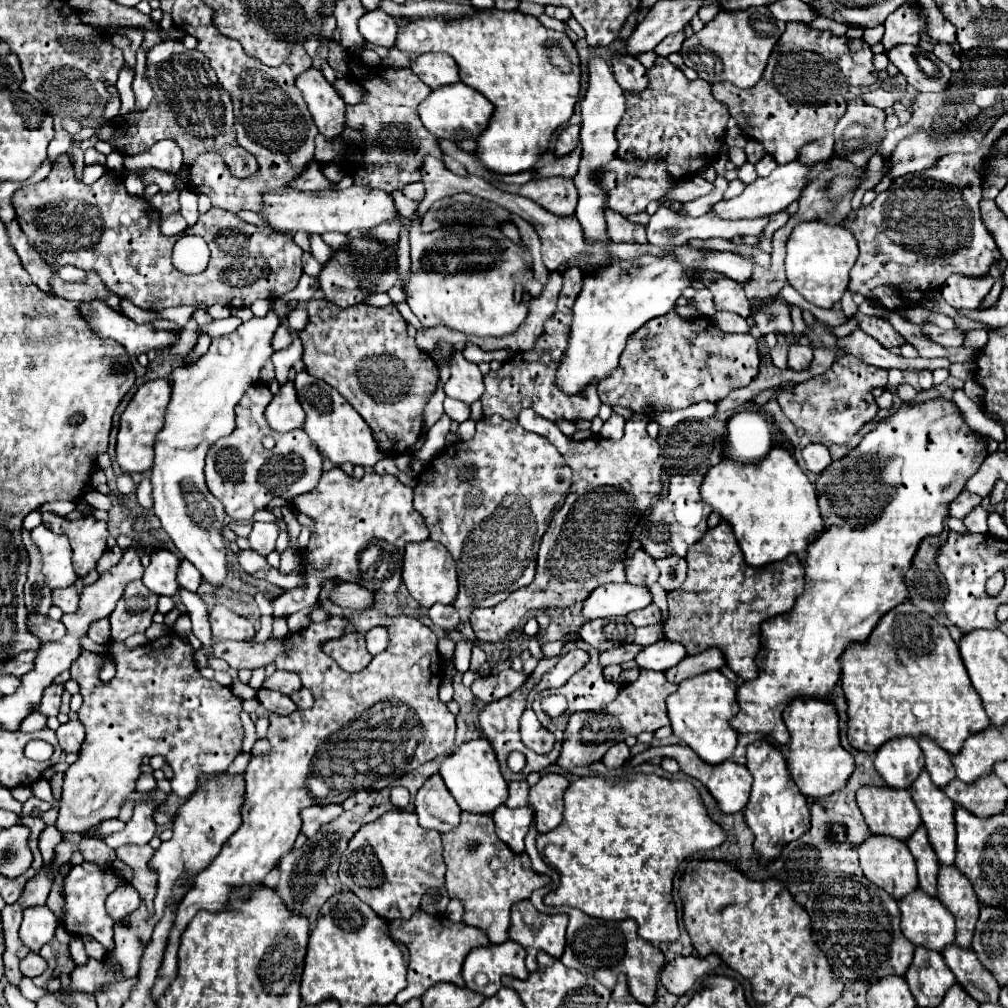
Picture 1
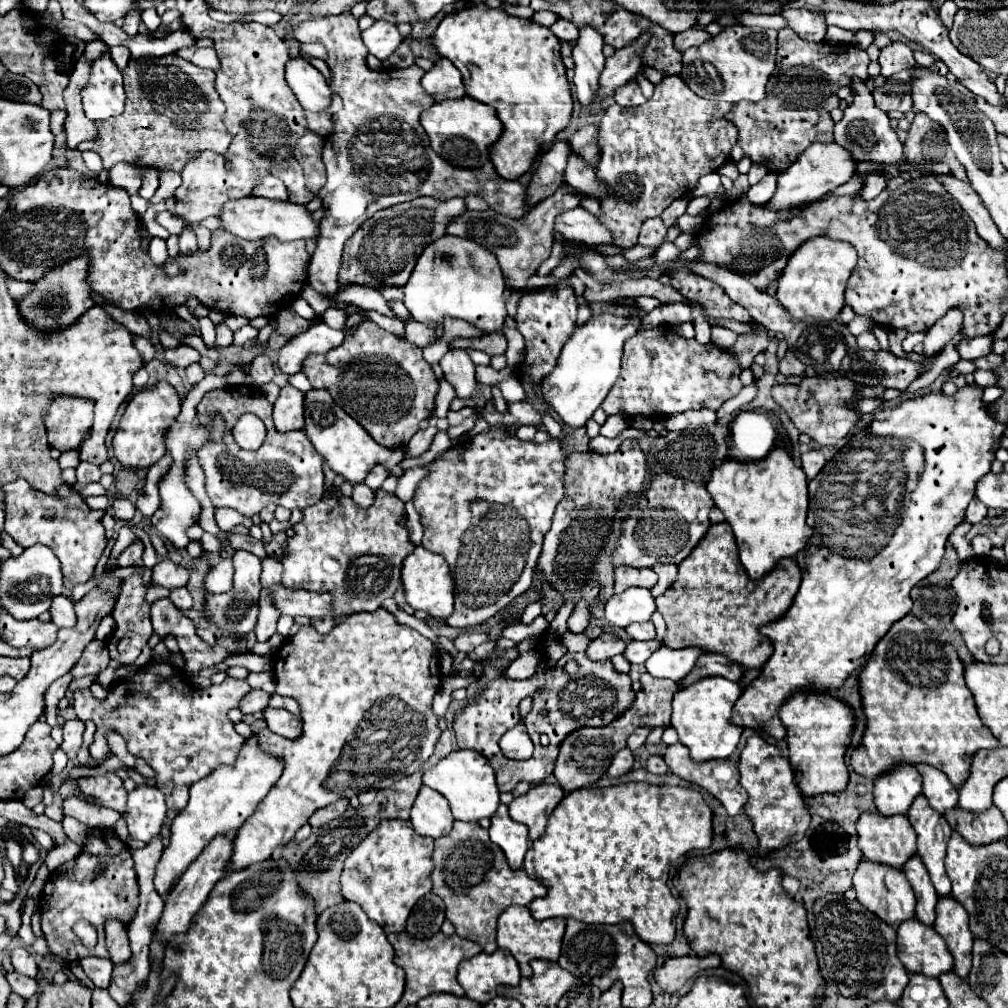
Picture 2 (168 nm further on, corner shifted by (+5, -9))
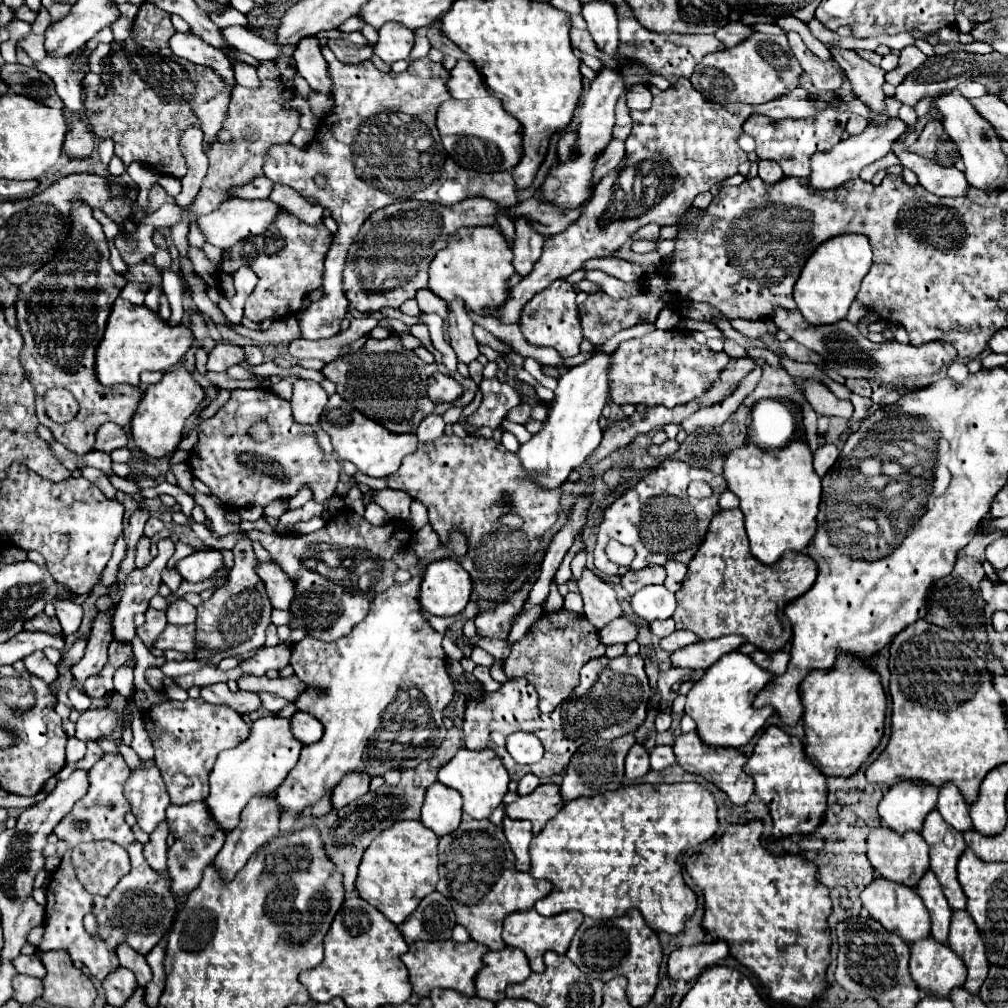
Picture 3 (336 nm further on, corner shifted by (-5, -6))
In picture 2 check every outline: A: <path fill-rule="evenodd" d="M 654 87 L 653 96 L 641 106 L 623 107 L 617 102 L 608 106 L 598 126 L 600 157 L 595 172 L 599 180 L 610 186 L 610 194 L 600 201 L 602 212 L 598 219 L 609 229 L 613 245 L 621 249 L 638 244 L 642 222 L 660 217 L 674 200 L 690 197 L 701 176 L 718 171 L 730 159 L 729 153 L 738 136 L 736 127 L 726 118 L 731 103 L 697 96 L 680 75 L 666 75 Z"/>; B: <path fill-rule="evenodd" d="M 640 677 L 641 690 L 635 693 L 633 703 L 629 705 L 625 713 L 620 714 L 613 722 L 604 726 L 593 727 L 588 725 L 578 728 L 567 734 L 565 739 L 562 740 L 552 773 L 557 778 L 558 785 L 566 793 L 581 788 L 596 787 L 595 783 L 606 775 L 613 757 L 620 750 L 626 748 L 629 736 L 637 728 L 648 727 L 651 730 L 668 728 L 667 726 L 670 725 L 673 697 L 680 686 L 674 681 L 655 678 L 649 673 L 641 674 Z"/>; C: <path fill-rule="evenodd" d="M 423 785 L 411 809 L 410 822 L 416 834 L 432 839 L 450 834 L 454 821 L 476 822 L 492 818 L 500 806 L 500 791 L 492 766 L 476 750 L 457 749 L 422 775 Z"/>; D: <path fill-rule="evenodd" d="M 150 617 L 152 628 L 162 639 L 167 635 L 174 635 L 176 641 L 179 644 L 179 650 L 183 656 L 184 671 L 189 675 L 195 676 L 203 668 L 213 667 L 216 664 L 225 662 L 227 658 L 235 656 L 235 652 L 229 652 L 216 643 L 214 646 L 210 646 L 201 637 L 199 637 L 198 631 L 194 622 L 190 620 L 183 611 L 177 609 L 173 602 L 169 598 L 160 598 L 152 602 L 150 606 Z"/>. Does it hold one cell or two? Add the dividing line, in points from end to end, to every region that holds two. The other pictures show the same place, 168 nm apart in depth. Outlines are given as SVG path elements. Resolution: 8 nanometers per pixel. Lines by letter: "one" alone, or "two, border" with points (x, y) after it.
A: one
B: one
C: two, border (423, 785), (428, 785), (436, 790), (446, 800), (455, 820)
D: one

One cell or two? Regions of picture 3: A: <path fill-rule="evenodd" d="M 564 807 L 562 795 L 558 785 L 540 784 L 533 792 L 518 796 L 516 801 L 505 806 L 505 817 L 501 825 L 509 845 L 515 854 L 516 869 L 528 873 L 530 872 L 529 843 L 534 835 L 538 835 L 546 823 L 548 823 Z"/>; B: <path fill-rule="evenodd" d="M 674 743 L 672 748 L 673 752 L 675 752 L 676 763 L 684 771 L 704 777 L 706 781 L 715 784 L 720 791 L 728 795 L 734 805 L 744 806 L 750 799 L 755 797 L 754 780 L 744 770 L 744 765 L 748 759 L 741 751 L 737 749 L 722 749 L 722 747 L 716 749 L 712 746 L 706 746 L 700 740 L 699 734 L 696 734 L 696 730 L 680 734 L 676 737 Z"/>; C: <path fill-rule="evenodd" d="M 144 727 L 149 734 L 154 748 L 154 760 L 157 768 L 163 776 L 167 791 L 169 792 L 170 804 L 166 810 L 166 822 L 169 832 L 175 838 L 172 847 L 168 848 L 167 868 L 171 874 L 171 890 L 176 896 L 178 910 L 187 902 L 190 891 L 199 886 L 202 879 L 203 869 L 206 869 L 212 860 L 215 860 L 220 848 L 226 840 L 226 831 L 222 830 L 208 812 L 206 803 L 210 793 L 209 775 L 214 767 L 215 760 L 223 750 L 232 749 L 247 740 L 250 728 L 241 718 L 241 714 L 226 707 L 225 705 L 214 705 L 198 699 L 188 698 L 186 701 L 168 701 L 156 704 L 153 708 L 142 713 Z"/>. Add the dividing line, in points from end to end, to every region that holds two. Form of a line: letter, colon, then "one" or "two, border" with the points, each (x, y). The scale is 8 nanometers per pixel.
A: two, border (505, 816), (527, 820), (531, 824), (533, 835)
B: one
C: two, border (205, 800), (187, 802), (170, 804)

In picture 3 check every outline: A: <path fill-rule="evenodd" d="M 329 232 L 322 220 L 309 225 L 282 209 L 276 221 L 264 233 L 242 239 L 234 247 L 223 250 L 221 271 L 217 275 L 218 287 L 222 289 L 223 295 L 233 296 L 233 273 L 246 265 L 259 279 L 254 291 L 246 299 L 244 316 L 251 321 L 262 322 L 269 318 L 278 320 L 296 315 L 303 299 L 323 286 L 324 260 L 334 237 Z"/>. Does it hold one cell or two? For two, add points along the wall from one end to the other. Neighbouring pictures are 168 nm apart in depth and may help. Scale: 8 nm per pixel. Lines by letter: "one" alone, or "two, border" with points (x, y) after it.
A: one

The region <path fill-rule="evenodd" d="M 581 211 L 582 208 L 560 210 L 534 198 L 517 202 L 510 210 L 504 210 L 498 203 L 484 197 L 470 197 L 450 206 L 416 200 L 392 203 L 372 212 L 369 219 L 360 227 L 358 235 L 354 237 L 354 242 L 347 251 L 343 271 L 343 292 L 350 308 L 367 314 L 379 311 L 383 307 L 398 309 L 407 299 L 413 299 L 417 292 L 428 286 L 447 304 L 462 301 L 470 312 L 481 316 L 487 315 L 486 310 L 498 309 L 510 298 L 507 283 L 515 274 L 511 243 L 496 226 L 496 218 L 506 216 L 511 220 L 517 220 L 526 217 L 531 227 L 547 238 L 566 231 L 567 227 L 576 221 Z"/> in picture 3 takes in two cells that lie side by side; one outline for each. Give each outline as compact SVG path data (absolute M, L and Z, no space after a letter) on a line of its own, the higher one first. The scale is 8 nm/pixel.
M470 197L450 206L416 200L392 203L392 205L372 212L369 219L360 227L358 235L354 237L354 242L351 243L350 250L347 251L343 271L343 292L349 302L349 307L363 314L379 311L383 307L398 309L407 299L413 299L417 292L428 286L428 270L433 256L447 246L449 236L456 234L460 227L496 226L498 216L506 216L511 220L526 217L531 227L547 238L566 231L567 227L576 221L581 211L582 208L560 210L534 198L517 202L517 205L510 210L504 210L498 203L491 202L491 199L484 197Z
M497 226L460 227L449 236L447 246L433 256L428 270L428 287L447 304L464 302L470 312L487 315L486 310L498 309L510 298L508 282L515 274L511 243Z

